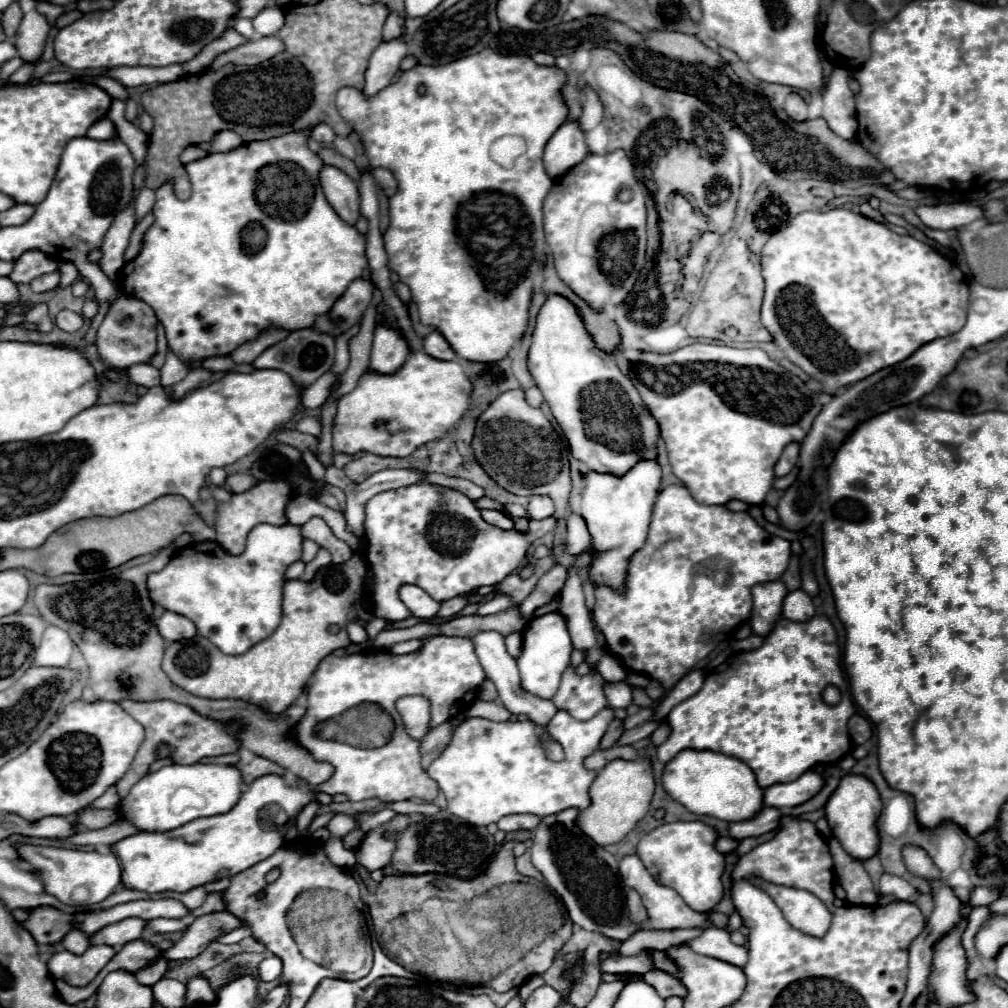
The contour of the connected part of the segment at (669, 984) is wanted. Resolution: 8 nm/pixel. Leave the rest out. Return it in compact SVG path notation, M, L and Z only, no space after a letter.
M657 968L643 974L643 980L647 984L651 984L661 998L669 998L669 996L675 996L675 994L683 998L687 994L687 988L683 988L683 984L681 984L681 980L677 976L667 974L663 970L657 970Z

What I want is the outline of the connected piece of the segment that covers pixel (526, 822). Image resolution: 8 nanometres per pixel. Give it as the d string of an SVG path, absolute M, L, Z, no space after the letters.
M511 814L511 816L503 816L497 826L503 832L513 832L513 830L533 830L539 824L539 816L535 814Z

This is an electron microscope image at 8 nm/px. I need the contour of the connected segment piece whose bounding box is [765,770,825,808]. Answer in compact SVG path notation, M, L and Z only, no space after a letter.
M809 770L801 778L797 778L795 782L773 784L771 788L767 788L765 790L765 804L775 806L775 808L799 806L799 804L807 802L809 798L813 798L823 788L823 784L825 784L825 780L817 772Z

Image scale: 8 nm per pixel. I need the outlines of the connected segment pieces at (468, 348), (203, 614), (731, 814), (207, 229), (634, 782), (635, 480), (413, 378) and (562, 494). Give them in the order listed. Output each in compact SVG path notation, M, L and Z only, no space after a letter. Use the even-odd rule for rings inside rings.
M483 48L483 52L477 52L475 56L465 56L459 60L453 60L451 64L441 66L415 66L401 74L401 78L383 88L383 92L377 92L375 96L365 96L359 88L341 88L337 92L337 110L343 116L347 124L353 126L353 130L359 134L359 140L363 144L365 156L371 164L371 168L387 168L397 178L397 192L389 198L389 228L383 236L385 250L389 258L389 270L399 276L403 284L409 286L411 296L419 308L419 318L423 324L435 326L447 342L453 346L457 356L471 360L471 362L497 362L505 358L515 344L515 338L519 338L527 328L527 312L531 302L531 288L533 278L543 266L545 258L545 234L543 234L543 200L547 192L551 190L553 180L547 176L543 168L543 148L547 140L555 134L555 130L565 122L569 114L569 106L563 100L561 88L567 82L565 70L557 66L539 66L529 56L519 54L497 54L491 48ZM425 84L427 90L421 96L417 92L417 86Z
M259 524L249 532L247 548L243 554L233 556L225 552L221 546L217 546L215 542L201 542L201 544L195 544L191 550L187 546L179 550L161 572L149 574L147 588L155 604L193 620L197 626L197 634L203 638L209 638L221 652L243 654L257 642L271 636L271 632L275 632L275 628L279 626L281 594L285 584L283 574L289 564L301 558L301 544L303 544L303 536L299 526Z
M683 750L679 752L663 772L663 786L693 814L709 814L727 822L751 820L759 808L763 808L763 788L759 788L755 774L747 764L733 756L725 756L711 750Z
M303 128L303 130L289 132L289 134L283 134L283 136L277 136L277 138L261 140L261 142L247 142L247 144L241 144L239 148L235 148L231 152L209 154L201 160L195 160L195 162L187 164L185 170L187 170L191 186L193 186L193 192L187 200L175 198L171 184L163 184L157 190L157 202L153 206L155 222L145 234L143 248L139 252L139 256L123 266L117 280L119 280L119 286L125 294L147 302L155 310L159 322L165 326L169 348L183 362L189 362L189 360L195 360L195 358L205 360L205 358L211 358L211 356L231 354L237 346L245 344L247 340L253 340L259 332L263 332L265 328L271 328L271 326L285 328L285 330L299 330L299 328L313 326L313 318L319 316L319 314L325 314L335 304L335 300L345 292L349 282L359 278L361 272L367 268L365 236L359 236L359 232L353 226L345 224L335 214L335 210L329 206L329 202L323 194L323 188L319 184L319 172L325 164L323 164L323 160L319 160L319 156L315 152L309 150L309 146L307 146L309 136L311 136L311 128Z
M649 758L641 760L611 760L595 778L591 786L591 806L577 818L579 828L591 836L599 846L621 842L637 822L649 812L655 792L655 778Z
M639 460L631 472L623 476L587 472L583 476L583 492L579 493L577 512L585 518L591 532L591 546L599 552L591 564L589 578L593 584L607 584L623 590L627 578L627 562L647 538L651 510L661 484L661 466L657 460Z
M423 350L411 352L405 364L393 374L367 370L355 390L339 400L333 426L333 450L345 454L371 452L377 456L409 456L419 446L447 434L467 410L469 398L471 382L461 364L455 360L435 360Z
M521 388L503 392L489 404L489 408L477 420L471 446L479 466L501 488L517 496L549 496L557 508L555 516L559 520L565 518L565 506L571 492L567 444L557 436L545 414L525 402Z

